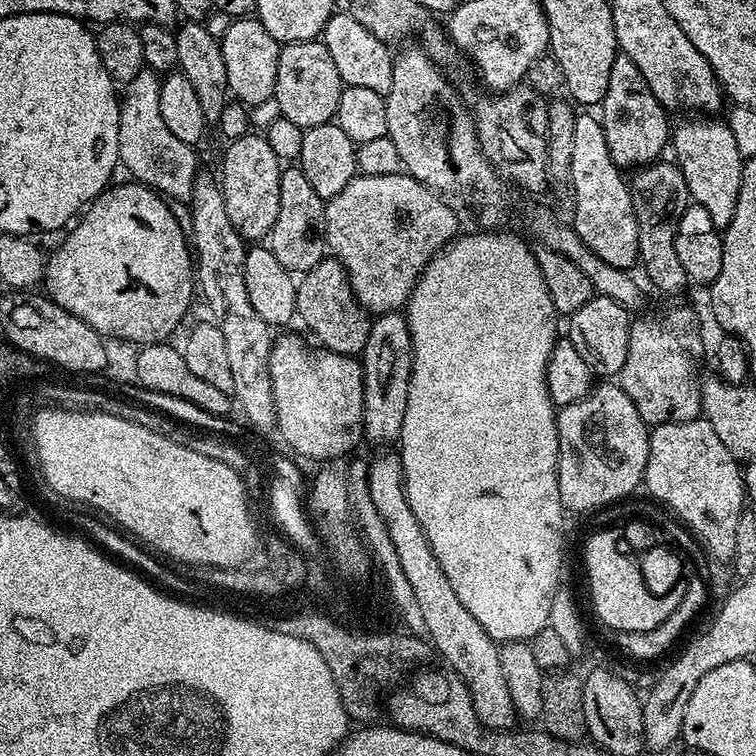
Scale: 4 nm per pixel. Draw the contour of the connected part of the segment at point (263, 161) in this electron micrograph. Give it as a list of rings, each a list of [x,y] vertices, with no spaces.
[[[249,134],[238,138],[237,140],[231,141],[227,145],[228,149],[224,152],[224,180],[222,176],[222,187],[224,189],[224,197],[226,198],[226,214],[230,214],[230,222],[234,222],[234,230],[238,230],[238,234],[244,237],[245,241],[248,242],[260,242],[267,237],[268,233],[272,231],[274,222],[278,218],[278,182],[280,181],[280,174],[282,171],[282,161],[276,157],[274,150],[270,150],[270,142],[268,141],[267,135]]]

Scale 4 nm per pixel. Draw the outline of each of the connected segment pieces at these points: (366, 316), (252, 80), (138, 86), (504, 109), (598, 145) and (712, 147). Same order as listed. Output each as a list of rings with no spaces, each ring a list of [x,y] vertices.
[[[326,258],[322,262],[318,262],[318,266],[314,266],[314,270],[303,273],[299,277],[296,285],[296,316],[316,335],[315,343],[321,348],[328,349],[329,352],[359,357],[366,346],[366,338],[370,338],[373,317],[356,301],[346,270],[334,258]]]
[[[254,16],[233,19],[220,41],[220,48],[226,64],[229,91],[239,103],[253,108],[273,99],[276,93],[281,45],[276,39],[271,38],[260,20]]]
[[[145,70],[123,85],[118,118],[118,154],[133,181],[173,200],[191,201],[198,165],[193,145],[182,142],[166,127],[158,103],[161,77]]]
[[[527,86],[484,95],[488,96],[480,96],[470,104],[482,154],[505,181],[513,180],[518,187],[529,188],[532,192],[545,187],[548,184],[548,104],[545,97]]]
[[[577,115],[574,122],[574,154],[570,154],[572,182],[572,229],[584,246],[602,262],[615,268],[632,270],[640,259],[638,218],[632,205],[632,189],[625,173],[610,158],[604,128],[595,115]]]
[[[684,118],[670,132],[670,148],[676,151],[675,159],[686,178],[689,197],[710,214],[718,230],[727,228],[734,218],[734,206],[738,202],[738,190],[742,182],[744,160],[734,142],[734,134],[720,118]]]

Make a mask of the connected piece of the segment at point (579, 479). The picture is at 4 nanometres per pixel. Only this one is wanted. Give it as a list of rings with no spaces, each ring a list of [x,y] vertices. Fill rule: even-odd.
[[[597,383],[592,391],[586,394],[586,398],[559,409],[556,414],[556,429],[558,430],[558,490],[560,491],[560,500],[569,513],[592,512],[595,508],[604,508],[607,504],[616,504],[619,500],[626,499],[636,487],[639,489],[643,485],[646,462],[650,458],[650,426],[642,418],[642,414],[638,414],[638,406],[634,406],[634,402],[630,402],[630,398],[626,398],[626,390],[622,390],[619,383]]]

